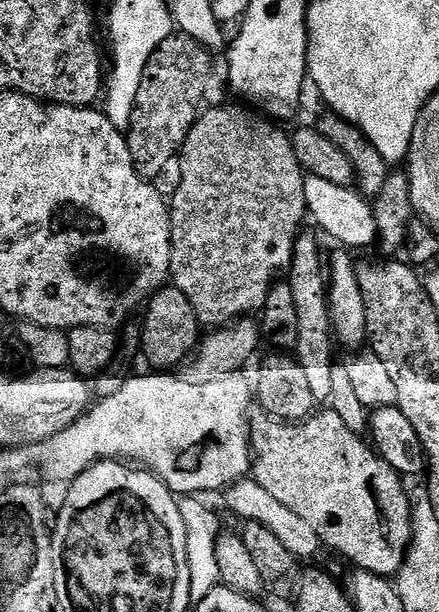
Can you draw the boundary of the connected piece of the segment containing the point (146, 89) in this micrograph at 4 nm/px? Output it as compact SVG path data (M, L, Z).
M174 33L151 55L143 71L130 127L125 132L136 171L145 180L156 180L180 154L181 146L201 114L201 103L213 69L212 59L209 50L182 33Z

